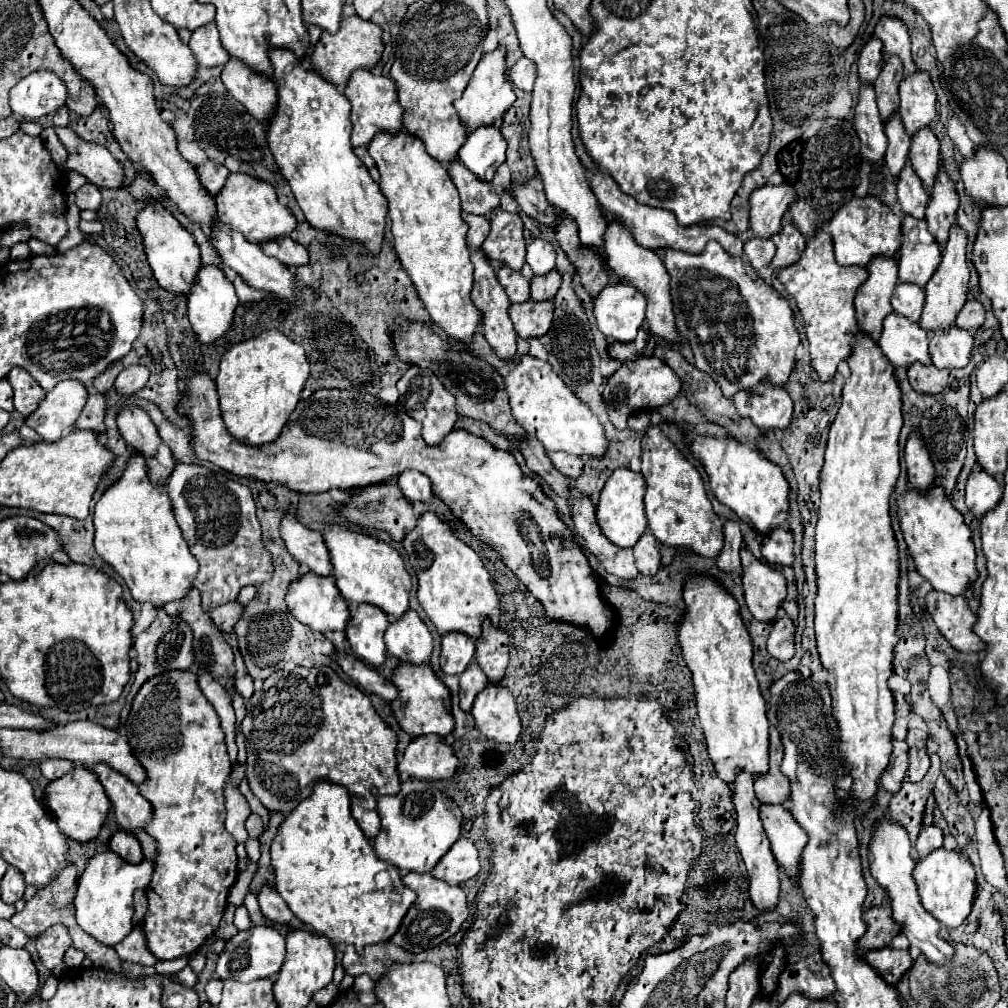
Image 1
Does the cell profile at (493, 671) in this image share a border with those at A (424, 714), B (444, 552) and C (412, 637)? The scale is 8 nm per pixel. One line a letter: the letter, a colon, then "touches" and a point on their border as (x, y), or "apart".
A: apart
B: touches (491, 623)
C: apart

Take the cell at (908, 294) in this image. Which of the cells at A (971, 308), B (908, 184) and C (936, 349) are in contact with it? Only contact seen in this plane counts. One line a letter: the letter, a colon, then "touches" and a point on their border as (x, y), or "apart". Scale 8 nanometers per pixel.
A: apart
B: apart
C: apart

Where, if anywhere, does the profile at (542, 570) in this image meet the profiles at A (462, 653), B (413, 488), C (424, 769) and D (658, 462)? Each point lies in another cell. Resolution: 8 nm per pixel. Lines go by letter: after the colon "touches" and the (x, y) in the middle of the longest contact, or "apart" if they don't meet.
A: apart
B: touches (421, 473)
C: apart
D: apart

